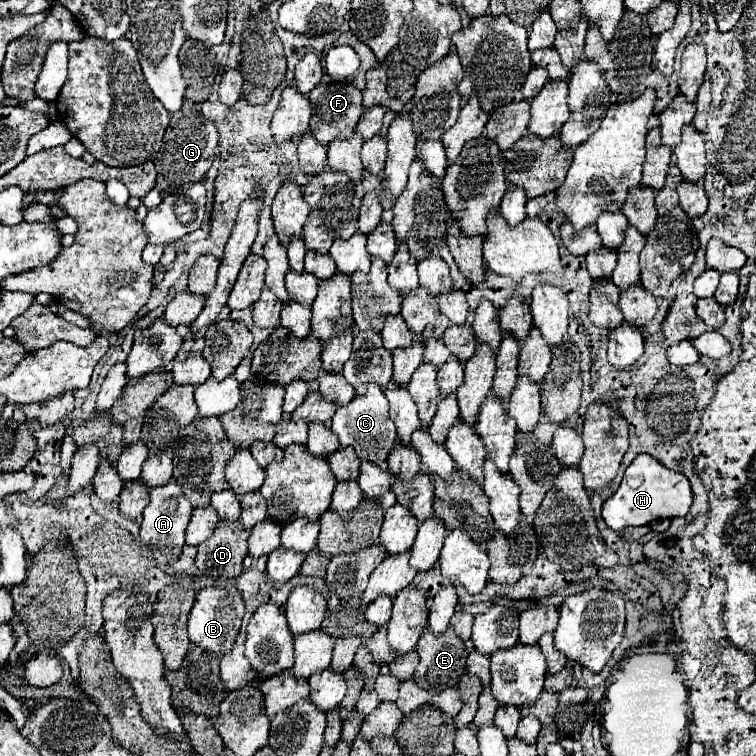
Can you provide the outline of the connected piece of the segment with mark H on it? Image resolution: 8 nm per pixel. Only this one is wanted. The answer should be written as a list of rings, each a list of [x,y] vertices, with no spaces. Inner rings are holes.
[[[637,455],[627,467],[619,489],[603,505],[603,519],[611,529],[623,529],[629,525],[649,525],[659,519],[683,517],[693,505],[693,491],[687,477],[679,471],[671,471],[653,455]]]

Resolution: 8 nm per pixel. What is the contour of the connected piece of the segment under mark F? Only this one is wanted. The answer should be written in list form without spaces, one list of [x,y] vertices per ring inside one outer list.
[[[319,83],[309,93],[309,103],[313,109],[311,135],[323,145],[329,145],[331,141],[335,141],[339,137],[343,137],[343,139],[351,137],[359,117],[365,111],[361,105],[361,91],[355,89],[351,83]]]

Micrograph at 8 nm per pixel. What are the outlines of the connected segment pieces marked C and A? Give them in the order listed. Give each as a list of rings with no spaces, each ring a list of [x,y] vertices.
[[[375,383],[369,385],[365,395],[355,395],[349,405],[337,407],[337,413],[331,419],[331,431],[339,437],[341,447],[353,447],[361,461],[371,461],[375,465],[387,461],[391,449],[397,445],[397,429],[389,417],[387,399]]]
[[[175,483],[149,489],[149,495],[151,495],[151,501],[143,511],[141,543],[149,545],[153,549],[153,557],[155,557],[155,561],[159,561],[159,565],[169,565],[181,553],[181,549],[175,549],[175,547],[183,547],[183,543],[185,543],[185,529],[187,529],[187,523],[191,519],[193,507],[183,497],[181,487]]]

